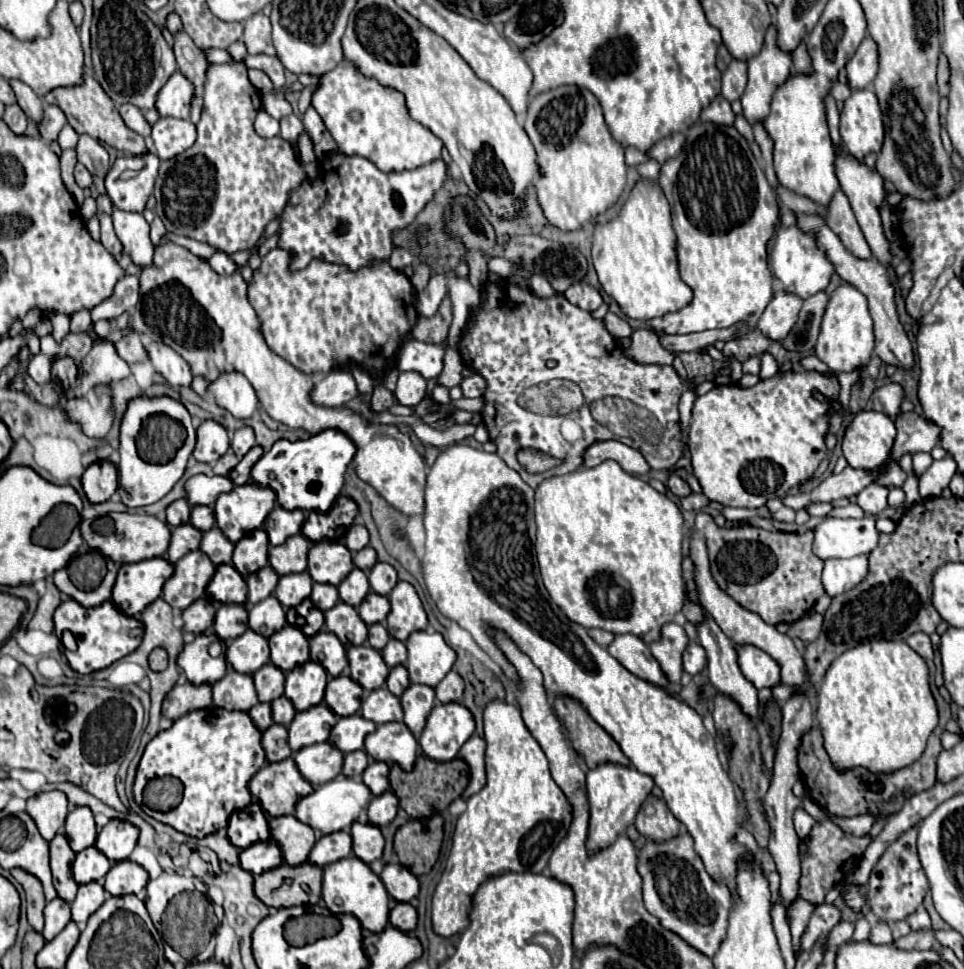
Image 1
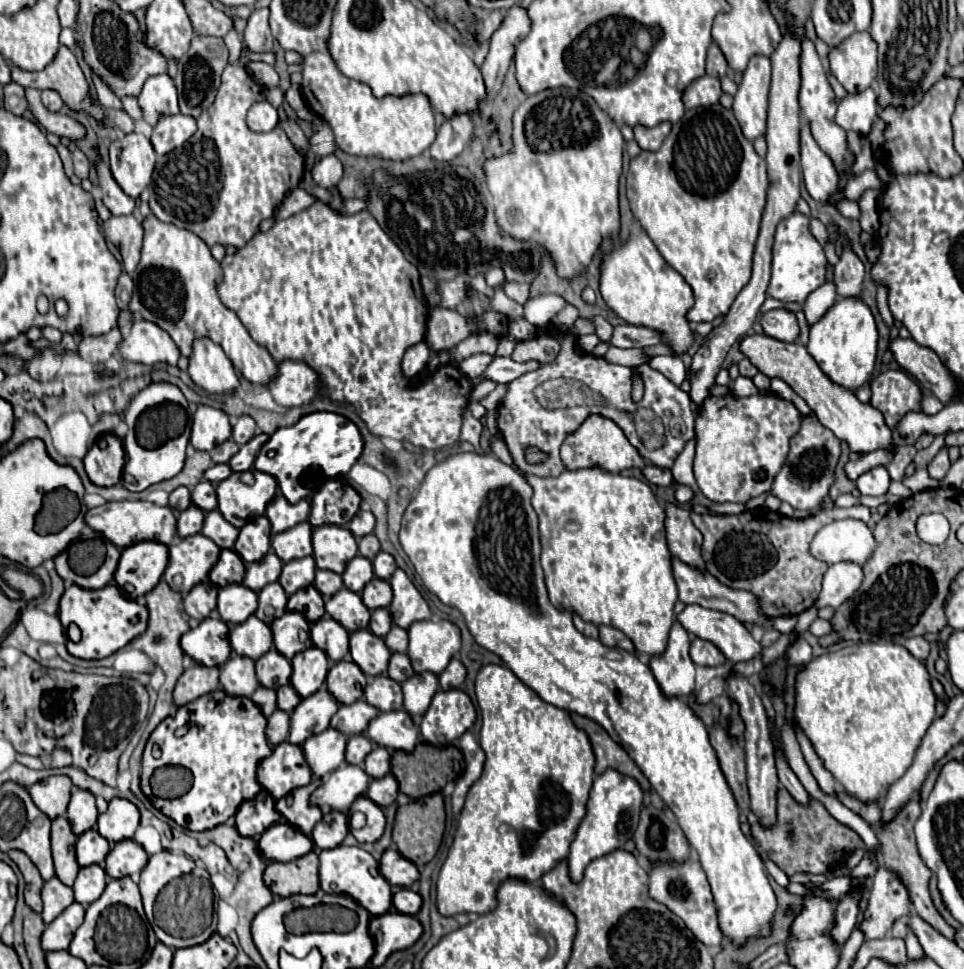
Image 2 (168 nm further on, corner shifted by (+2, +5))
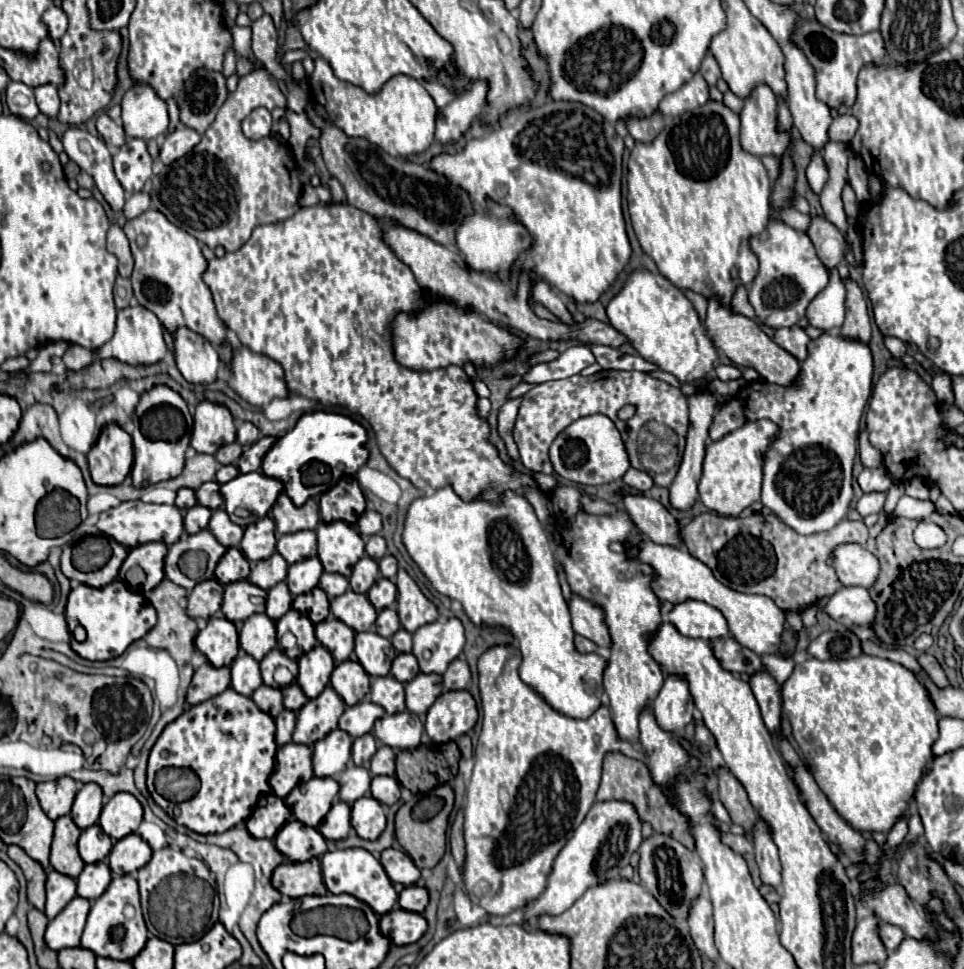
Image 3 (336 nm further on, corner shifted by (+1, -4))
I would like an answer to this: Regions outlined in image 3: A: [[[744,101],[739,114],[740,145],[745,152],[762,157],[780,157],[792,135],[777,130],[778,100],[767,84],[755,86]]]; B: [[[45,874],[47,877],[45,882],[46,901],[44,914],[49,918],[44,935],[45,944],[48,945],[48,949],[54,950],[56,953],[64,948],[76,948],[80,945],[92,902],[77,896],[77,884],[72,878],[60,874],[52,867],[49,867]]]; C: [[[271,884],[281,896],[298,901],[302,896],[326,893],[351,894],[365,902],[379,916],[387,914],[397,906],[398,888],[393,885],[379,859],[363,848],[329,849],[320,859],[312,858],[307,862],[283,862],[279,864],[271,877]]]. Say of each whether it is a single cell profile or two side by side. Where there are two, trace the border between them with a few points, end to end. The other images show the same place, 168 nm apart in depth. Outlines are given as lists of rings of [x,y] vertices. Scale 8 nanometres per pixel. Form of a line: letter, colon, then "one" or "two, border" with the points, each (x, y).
A: one
B: two, border (76, 894), (63, 908), (49, 920)
C: two, border (319, 859), (321, 877), (327, 892)

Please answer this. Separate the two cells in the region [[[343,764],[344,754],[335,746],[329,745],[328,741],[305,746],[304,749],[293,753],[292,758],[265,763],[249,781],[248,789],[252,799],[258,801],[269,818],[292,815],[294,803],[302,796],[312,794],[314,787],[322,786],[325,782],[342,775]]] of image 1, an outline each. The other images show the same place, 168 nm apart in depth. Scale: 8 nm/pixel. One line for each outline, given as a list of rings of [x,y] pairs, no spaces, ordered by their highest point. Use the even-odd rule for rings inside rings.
[[[328,741],[317,745],[305,746],[304,749],[293,753],[293,761],[312,787],[319,787],[342,775],[344,754]]]
[[[293,758],[265,763],[249,781],[248,789],[252,794],[252,799],[258,801],[261,809],[265,811],[269,818],[292,815],[294,803],[297,803],[302,796],[312,794],[314,791],[314,787],[306,782],[305,778],[301,777]]]

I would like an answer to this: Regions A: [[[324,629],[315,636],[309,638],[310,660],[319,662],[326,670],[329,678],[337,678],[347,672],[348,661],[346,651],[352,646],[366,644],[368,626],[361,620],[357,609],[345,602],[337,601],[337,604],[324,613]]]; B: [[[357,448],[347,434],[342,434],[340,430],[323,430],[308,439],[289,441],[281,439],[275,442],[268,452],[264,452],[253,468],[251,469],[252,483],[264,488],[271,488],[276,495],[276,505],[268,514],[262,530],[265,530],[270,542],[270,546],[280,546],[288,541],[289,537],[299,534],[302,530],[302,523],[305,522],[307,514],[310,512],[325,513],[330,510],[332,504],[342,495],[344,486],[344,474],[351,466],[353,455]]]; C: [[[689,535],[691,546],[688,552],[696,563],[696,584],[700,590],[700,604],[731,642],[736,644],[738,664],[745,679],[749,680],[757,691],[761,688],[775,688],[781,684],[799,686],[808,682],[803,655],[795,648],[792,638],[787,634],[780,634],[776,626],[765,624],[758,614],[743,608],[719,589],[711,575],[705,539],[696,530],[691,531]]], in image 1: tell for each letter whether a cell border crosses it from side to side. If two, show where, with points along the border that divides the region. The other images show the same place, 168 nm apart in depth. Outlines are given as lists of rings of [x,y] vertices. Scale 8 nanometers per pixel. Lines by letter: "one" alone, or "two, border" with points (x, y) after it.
A: two, border (325, 629), (330, 631), (346, 650)
B: two, border (276, 505), (281, 505), (286, 509), (300, 509), (306, 514)
C: two, border (736, 647), (752, 645), (768, 653), (780, 664), (780, 679), (783, 683)

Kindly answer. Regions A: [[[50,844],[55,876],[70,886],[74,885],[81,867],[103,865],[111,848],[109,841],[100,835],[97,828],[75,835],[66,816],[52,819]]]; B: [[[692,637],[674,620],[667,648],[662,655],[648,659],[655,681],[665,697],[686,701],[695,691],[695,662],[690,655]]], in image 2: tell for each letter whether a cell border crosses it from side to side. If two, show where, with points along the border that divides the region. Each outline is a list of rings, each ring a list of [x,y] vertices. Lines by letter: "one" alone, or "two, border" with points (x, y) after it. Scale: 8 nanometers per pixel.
A: two, border (78, 836), (75, 841), (75, 855), (76, 860), (81, 866)
B: one

